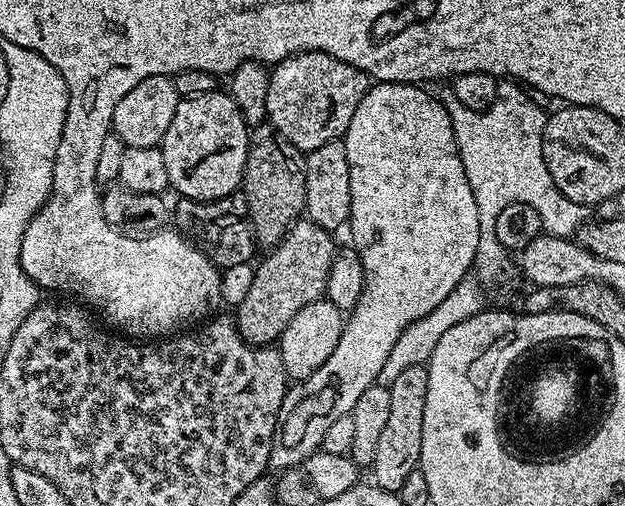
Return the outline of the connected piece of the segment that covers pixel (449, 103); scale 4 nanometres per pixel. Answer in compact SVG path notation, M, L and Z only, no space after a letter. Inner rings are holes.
M511 80L500 81L497 96L487 110L465 108L465 104L461 104L461 100L457 100L457 96L450 88L438 91L437 97L449 112L449 120L453 120L453 132L457 140L461 164L465 168L465 180L469 180L469 188L473 188L473 200L477 200L479 235L477 236L477 256L475 257L473 274L484 286L486 297L492 303L510 303L507 301L515 293L518 295L524 289L525 279L516 259L497 240L497 232L495 231L497 216L504 208L509 208L509 204L529 204L529 208L534 208L541 216L543 233L571 238L578 233L579 227L583 225L583 221L579 219L579 209L582 204L564 196L557 188L553 176L549 176L549 168L545 164L545 156L543 155L543 133L549 114L544 107L538 106L533 101L530 93L522 85Z

